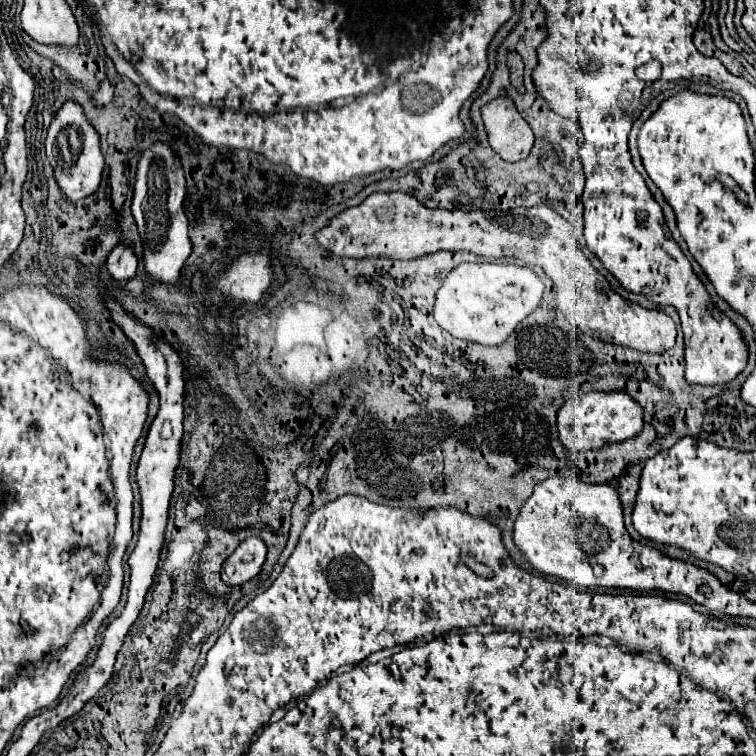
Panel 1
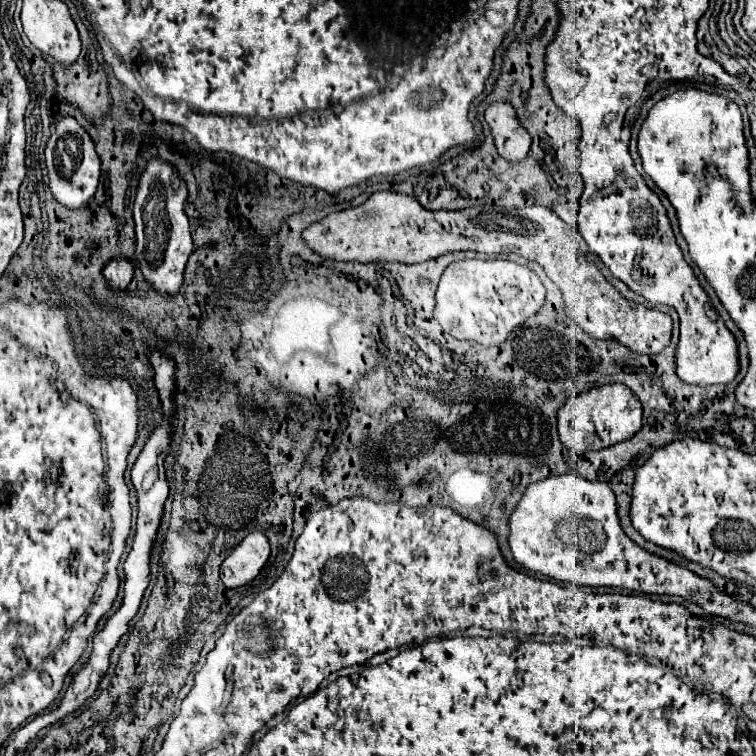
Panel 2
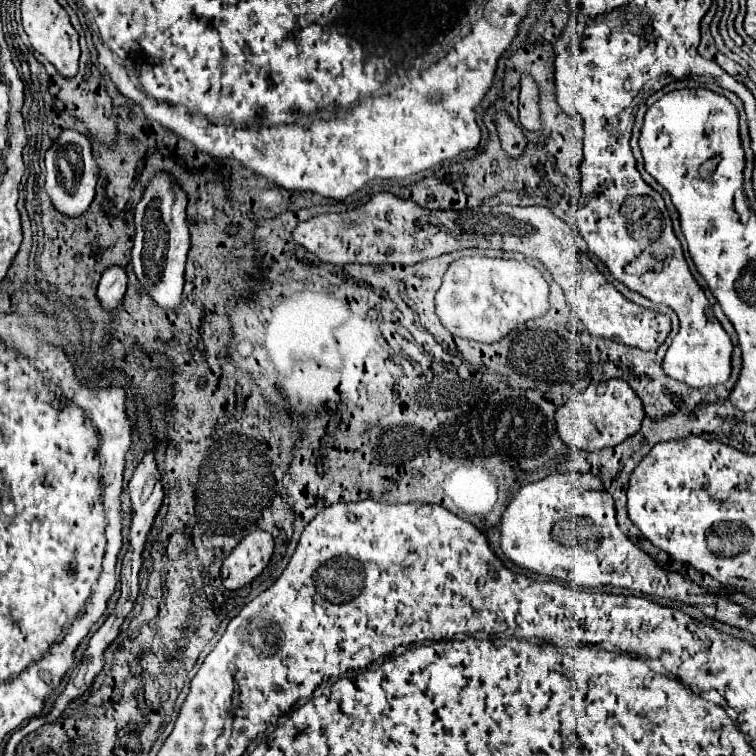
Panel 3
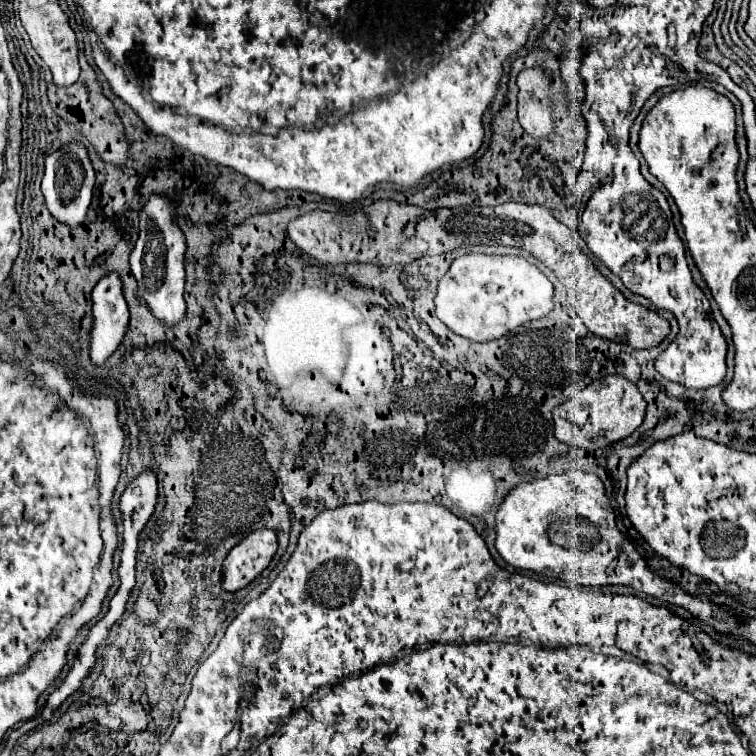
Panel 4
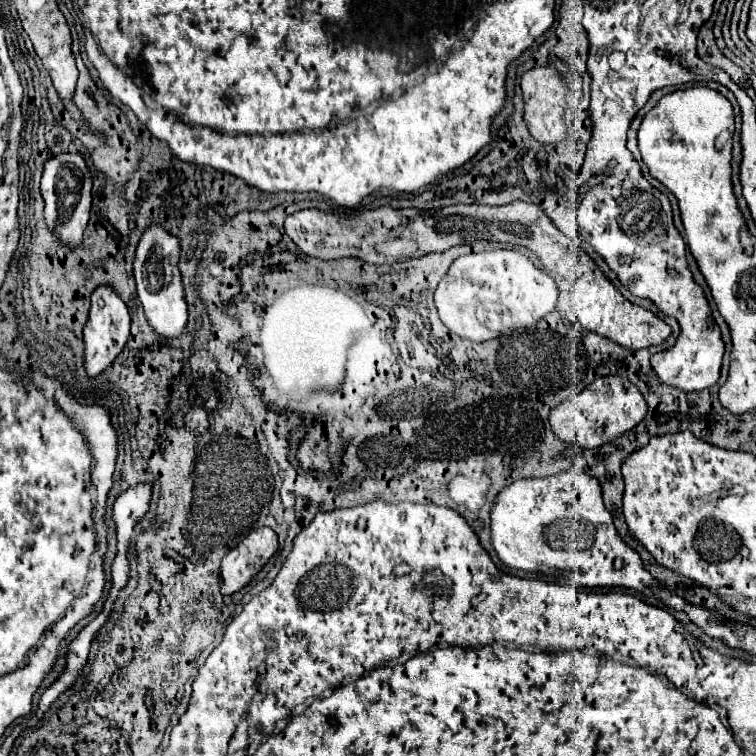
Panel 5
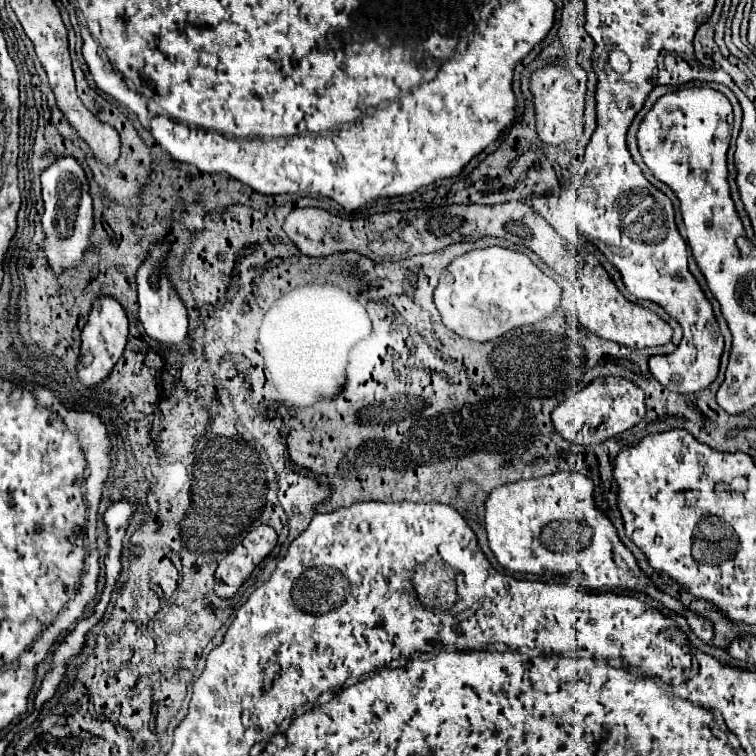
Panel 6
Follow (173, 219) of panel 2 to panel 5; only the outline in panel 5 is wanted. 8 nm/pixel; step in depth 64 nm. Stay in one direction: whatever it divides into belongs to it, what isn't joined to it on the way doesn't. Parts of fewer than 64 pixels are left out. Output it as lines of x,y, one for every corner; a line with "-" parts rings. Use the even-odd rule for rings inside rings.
152,222
146,228
146,232
138,244
136,260
134,260
134,280
138,286
138,298
142,302
148,326
164,338
182,336
186,322
188,322
184,288
180,282
178,266
176,266
178,264
178,252
180,252
178,238
170,236
162,226

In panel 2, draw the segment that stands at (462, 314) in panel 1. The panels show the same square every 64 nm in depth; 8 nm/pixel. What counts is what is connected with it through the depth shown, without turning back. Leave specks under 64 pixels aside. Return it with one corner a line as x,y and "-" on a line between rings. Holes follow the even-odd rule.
458,260
442,274
436,290
434,316
440,326
458,340
474,340
482,346
498,346
508,334
534,316
546,300
542,280
528,266
510,260

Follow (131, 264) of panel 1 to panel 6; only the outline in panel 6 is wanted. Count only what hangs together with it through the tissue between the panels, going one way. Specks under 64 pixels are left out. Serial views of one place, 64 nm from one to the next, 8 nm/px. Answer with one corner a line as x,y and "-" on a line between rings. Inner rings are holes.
96,298
92,304
92,312
90,318
82,330
82,350
92,350
94,352
94,360
90,366
86,368
78,368
78,380
82,386
92,388
96,384
100,384
102,380
106,380
106,376
110,374
110,370
114,368
114,364
118,362
118,358
124,352
126,346
126,338
128,338
128,318
124,314
124,308
114,300
114,298

